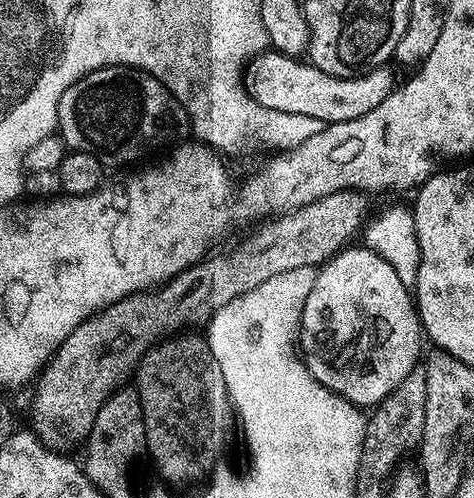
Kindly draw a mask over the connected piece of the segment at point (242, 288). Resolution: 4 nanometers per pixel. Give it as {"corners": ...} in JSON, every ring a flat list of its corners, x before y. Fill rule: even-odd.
{"corners":[[339,191,310,205,302,205,284,215,269,218,261,222,257,226,260,228,253,235,246,236,233,251,228,251,225,255,205,257,151,293,131,295,110,305,105,311,90,316,85,323,78,325,78,329,74,329,74,333,70,333,70,337,66,337,66,341,62,341,62,345,35,380,36,392,32,395,30,424,32,434,51,451,72,453,76,446,77,450,87,440,94,425,94,417,98,417,98,409,102,409,102,405,121,385,129,382,130,376,140,365,140,358,151,347,189,329,203,328,212,320,214,313,222,309,222,305,230,305,230,301,234,301,242,293,250,293,250,289,258,289,262,281,270,281,270,277,278,277,278,273,290,273,290,269,303,267,319,268,327,263,332,256,351,244,355,235,357,238,365,222,364,210,368,207,364,199,367,198,358,191]]}

